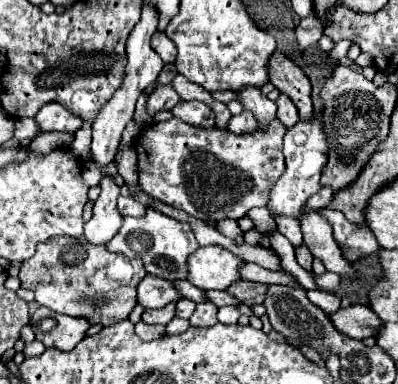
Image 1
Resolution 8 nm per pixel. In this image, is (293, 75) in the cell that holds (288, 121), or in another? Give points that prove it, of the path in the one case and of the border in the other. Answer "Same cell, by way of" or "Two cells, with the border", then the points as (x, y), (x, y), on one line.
Two cells, with the border (281, 94), (287, 95), (294, 102), (294, 105), (296, 105), (296, 107), (298, 108), (299, 120)

